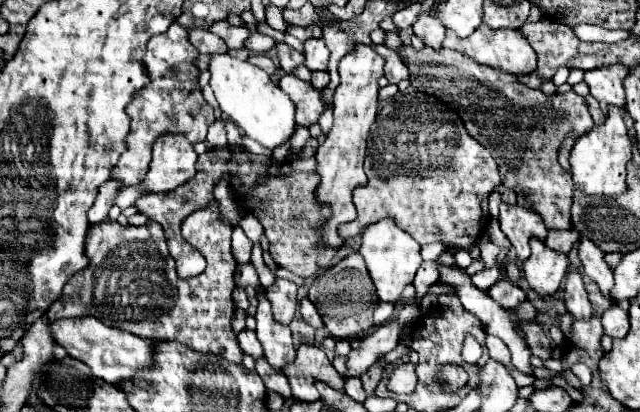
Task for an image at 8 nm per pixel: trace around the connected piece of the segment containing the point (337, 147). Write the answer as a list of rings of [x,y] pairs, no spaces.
[[[355,42],[353,50],[345,54],[339,62],[341,84],[335,90],[333,100],[333,128],[329,130],[325,142],[317,150],[317,174],[321,176],[321,184],[317,188],[319,202],[329,202],[333,208],[331,218],[323,226],[323,244],[325,246],[343,246],[343,240],[337,234],[337,226],[355,220],[355,206],[351,202],[351,192],[355,186],[365,184],[367,176],[363,172],[363,158],[367,150],[369,128],[377,118],[377,90],[379,78],[383,76],[385,60],[371,48],[361,42]]]

